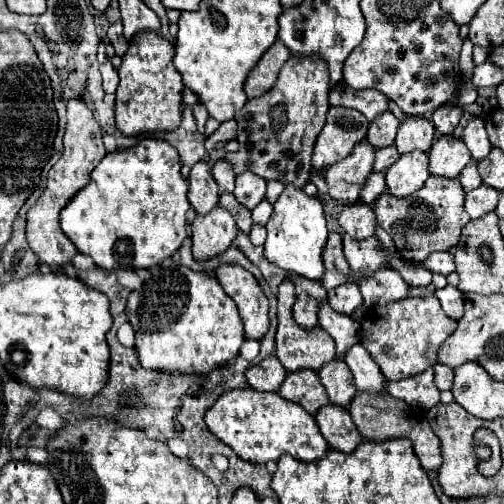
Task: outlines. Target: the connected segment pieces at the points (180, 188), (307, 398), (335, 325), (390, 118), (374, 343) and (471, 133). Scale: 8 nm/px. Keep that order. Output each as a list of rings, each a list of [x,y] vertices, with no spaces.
[[[147,138],[123,152],[107,154],[91,172],[91,180],[61,212],[61,228],[79,252],[93,258],[103,270],[139,270],[161,264],[173,256],[187,238],[187,182],[181,176],[179,154],[165,140]]]
[[[299,370],[299,372],[287,374],[285,382],[279,388],[279,394],[285,400],[291,400],[291,402],[303,406],[307,412],[311,412],[311,416],[315,416],[315,412],[319,408],[329,404],[327,392],[325,392],[323,384],[319,382],[317,372],[313,372],[313,370]]]
[[[323,304],[319,310],[319,322],[321,328],[327,330],[331,334],[331,338],[335,340],[335,350],[339,360],[343,360],[343,356],[347,354],[347,350],[357,344],[357,332],[359,332],[359,324],[355,326],[355,322],[349,316],[343,316],[339,312],[335,312],[329,304]]]
[[[391,112],[381,114],[379,118],[375,118],[375,120],[369,124],[367,142],[369,142],[371,146],[377,146],[377,148],[391,146],[391,144],[395,142],[395,134],[397,134],[399,124],[401,124],[401,122],[395,118],[395,114],[391,114]]]
[[[435,294],[421,298],[405,298],[395,304],[387,304],[381,310],[371,308],[361,322],[361,344],[365,344],[371,358],[381,368],[387,380],[403,380],[421,374],[437,364],[435,354],[439,344],[453,332],[455,320],[443,310]]]
[[[473,118],[467,128],[465,128],[465,134],[463,134],[463,142],[467,144],[471,156],[481,162],[489,152],[491,152],[491,142],[487,138],[487,130],[485,130],[485,124],[481,118]]]

